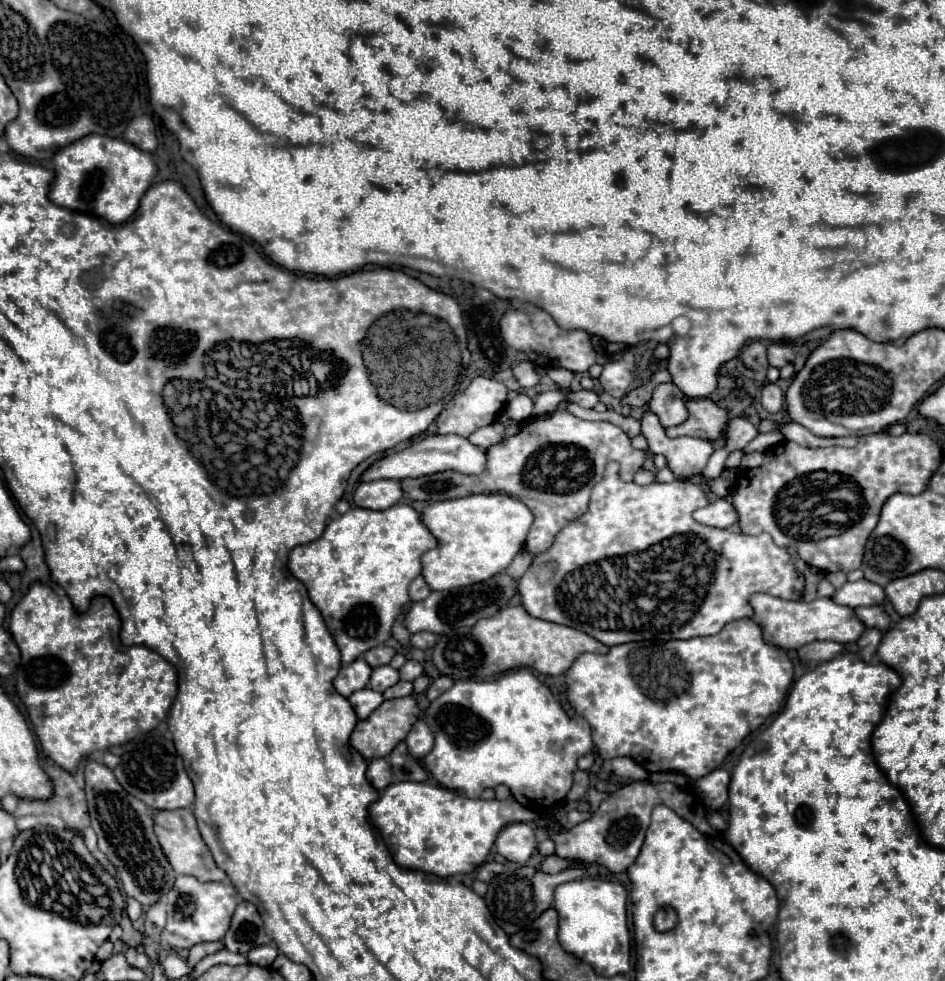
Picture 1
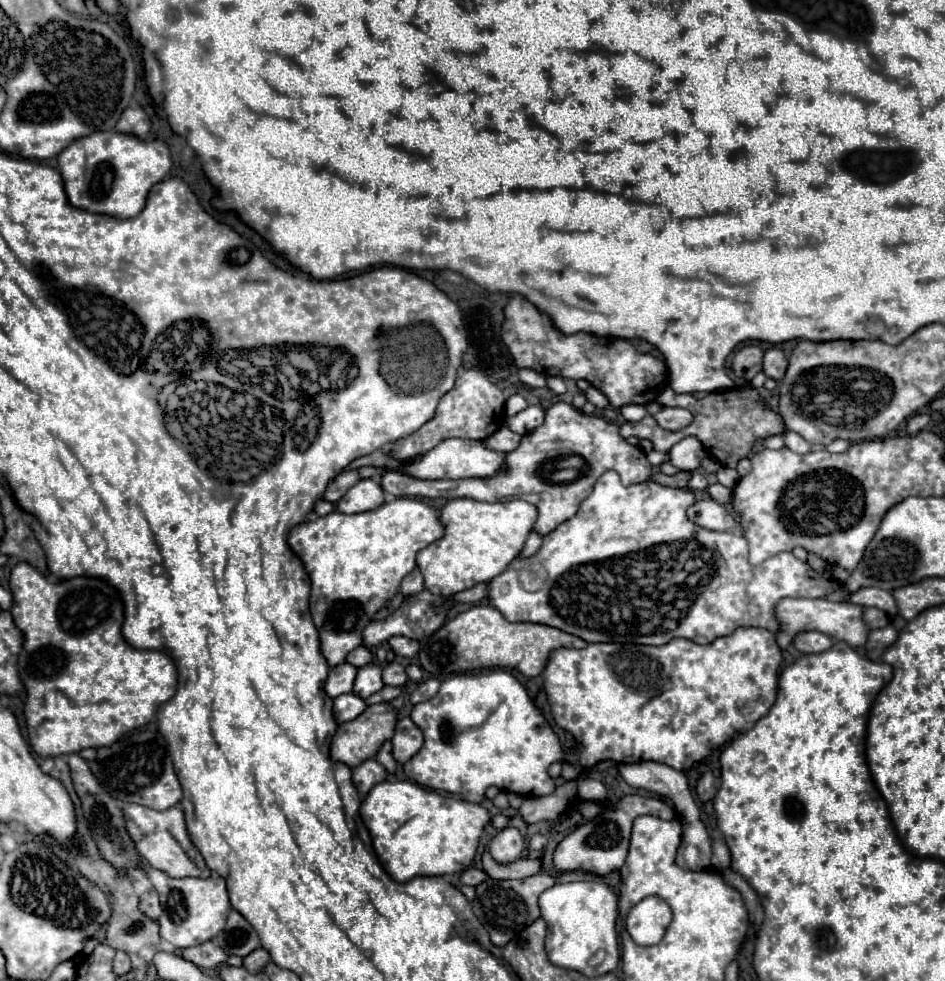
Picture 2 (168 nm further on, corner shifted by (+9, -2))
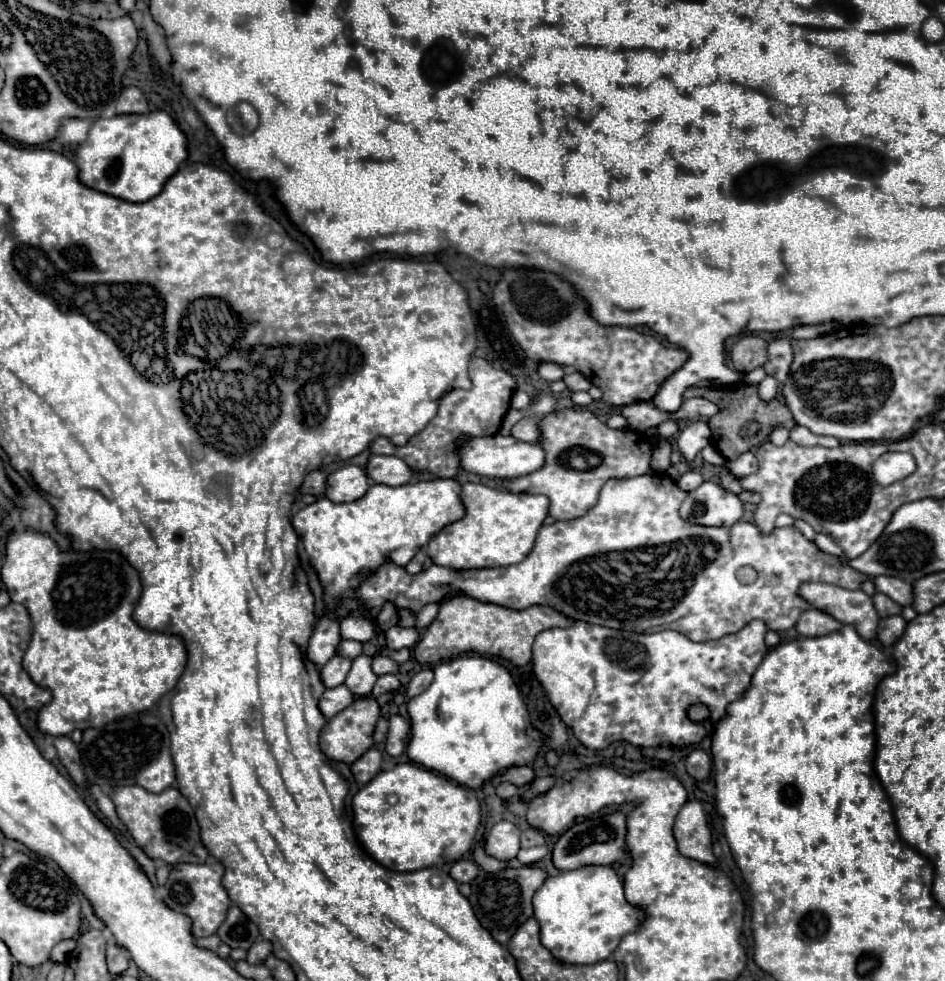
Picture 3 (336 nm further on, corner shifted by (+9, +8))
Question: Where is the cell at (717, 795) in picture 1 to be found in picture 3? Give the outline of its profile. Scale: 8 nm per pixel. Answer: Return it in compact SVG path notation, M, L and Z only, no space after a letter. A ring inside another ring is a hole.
M695 749L689 753L689 757L685 761L685 769L693 779L701 781L701 779L709 777L709 773L711 773L711 759L703 749Z

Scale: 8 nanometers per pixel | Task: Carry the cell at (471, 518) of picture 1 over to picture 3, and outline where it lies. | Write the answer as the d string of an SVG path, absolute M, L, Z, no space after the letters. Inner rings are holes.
M465 483L461 499L465 503L467 515L447 525L427 545L427 555L441 567L471 569L521 563L531 553L535 537L549 515L549 499L545 495L511 493L481 483Z

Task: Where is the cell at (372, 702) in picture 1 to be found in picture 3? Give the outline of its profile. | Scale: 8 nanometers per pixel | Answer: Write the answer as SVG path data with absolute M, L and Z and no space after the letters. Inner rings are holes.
M345 685L325 689L325 693L319 697L319 709L325 715L325 719L331 719L351 703L353 703L353 693Z

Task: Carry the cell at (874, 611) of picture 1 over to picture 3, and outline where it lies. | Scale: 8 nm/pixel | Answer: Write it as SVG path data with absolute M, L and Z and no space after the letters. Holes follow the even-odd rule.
M875 593L873 595L873 605L879 613L879 617L889 617L889 615L899 615L901 613L901 605L897 605L893 599L885 597L883 593Z

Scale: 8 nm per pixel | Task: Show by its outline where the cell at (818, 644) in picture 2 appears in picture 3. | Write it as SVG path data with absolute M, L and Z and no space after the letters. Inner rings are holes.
M807 609L797 621L797 631L805 637L819 637L819 635L833 633L833 631L841 629L841 625L843 623L839 623L835 617L831 617L825 611Z

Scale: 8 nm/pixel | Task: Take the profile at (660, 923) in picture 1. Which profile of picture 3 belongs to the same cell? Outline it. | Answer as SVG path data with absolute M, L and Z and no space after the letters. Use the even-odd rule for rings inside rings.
M587 865L547 877L533 895L535 919L541 927L541 943L563 963L599 963L607 959L621 937L635 931L643 917L641 909L631 907L623 897L623 885L612 867Z

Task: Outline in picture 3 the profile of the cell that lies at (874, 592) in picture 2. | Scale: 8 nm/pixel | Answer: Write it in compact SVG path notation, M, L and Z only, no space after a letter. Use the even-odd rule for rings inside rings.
M875 577L875 587L877 591L885 593L899 605L911 605L913 603L913 587L911 583L899 579L899 577Z

